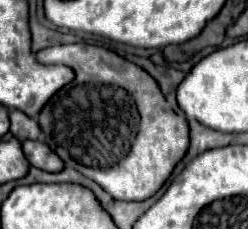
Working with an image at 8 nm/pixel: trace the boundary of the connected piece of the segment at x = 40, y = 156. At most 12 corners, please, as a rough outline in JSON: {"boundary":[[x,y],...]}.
{"boundary":[[25,140],[29,164],[45,172],[61,172],[61,158],[43,142]]}

